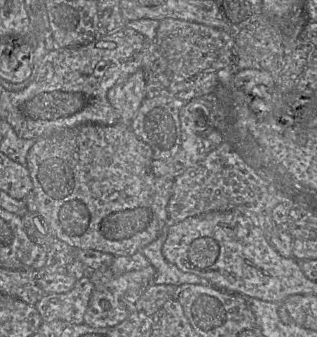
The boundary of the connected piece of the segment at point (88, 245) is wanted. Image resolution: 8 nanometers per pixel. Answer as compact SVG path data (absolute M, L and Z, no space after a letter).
M86 123L66 128L47 137L37 139L30 148L27 154L26 167L29 170L33 188L23 200L29 212L38 213L47 221L58 240L69 244L75 249L92 249L110 253L115 257L133 255L154 241L170 223L167 205L172 195L173 180L158 177L152 173L152 157L153 151L151 147L139 139L130 126L125 126L122 123L114 125Z

